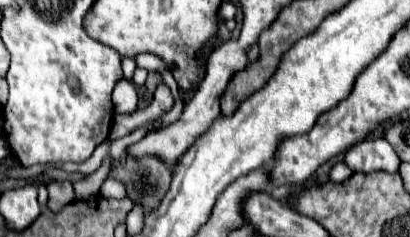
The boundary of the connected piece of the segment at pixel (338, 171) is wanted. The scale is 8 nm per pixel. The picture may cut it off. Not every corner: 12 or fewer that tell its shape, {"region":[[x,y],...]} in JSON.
{"region":[[336,163],[330,181],[342,183],[352,171],[344,163]]}

